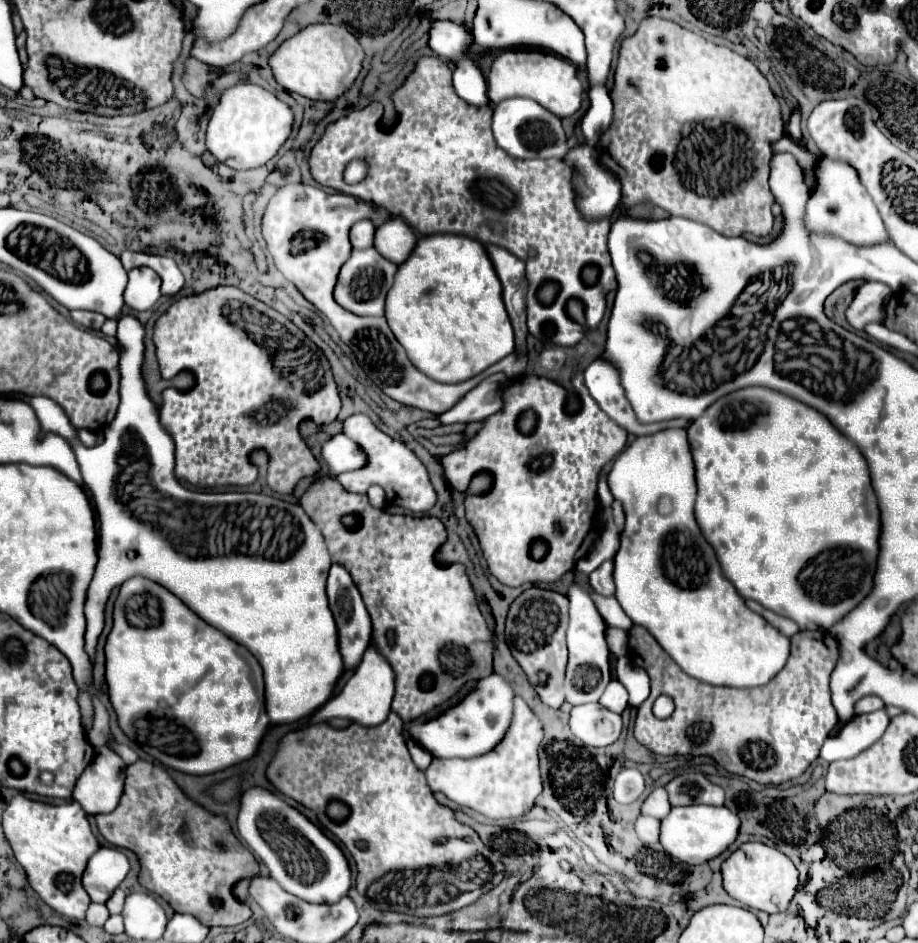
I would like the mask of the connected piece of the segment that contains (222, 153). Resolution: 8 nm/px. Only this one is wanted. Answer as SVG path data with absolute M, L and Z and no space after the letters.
M242 82L222 92L218 106L212 112L206 146L226 166L234 170L252 170L272 160L280 146L290 138L294 114L288 104L278 100L272 92L262 86Z

